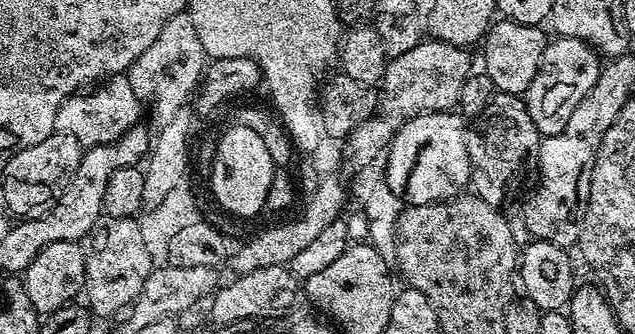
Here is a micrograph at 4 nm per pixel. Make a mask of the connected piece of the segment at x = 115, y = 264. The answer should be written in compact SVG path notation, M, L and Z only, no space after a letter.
M106 217L97 220L96 225L82 241L84 250L85 287L83 294L88 298L90 311L107 318L126 311L143 283L155 267L155 260L148 250L146 233L142 230L140 221L135 218Z

